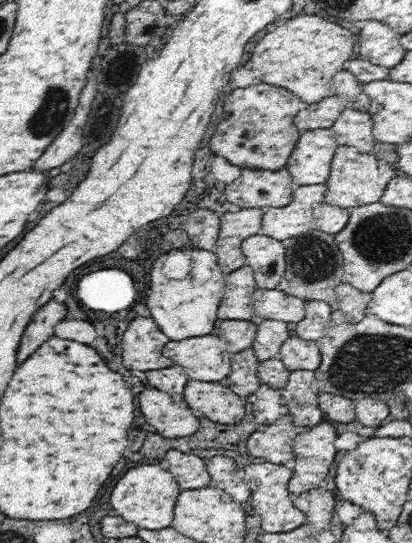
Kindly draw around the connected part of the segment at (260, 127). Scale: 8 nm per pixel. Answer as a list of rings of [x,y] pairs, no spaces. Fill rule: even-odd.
[[[269,84],[233,90],[223,102],[223,121],[210,139],[212,154],[227,159],[239,168],[273,172],[285,168],[302,135],[293,118],[304,109],[303,106],[307,104],[289,90]]]

